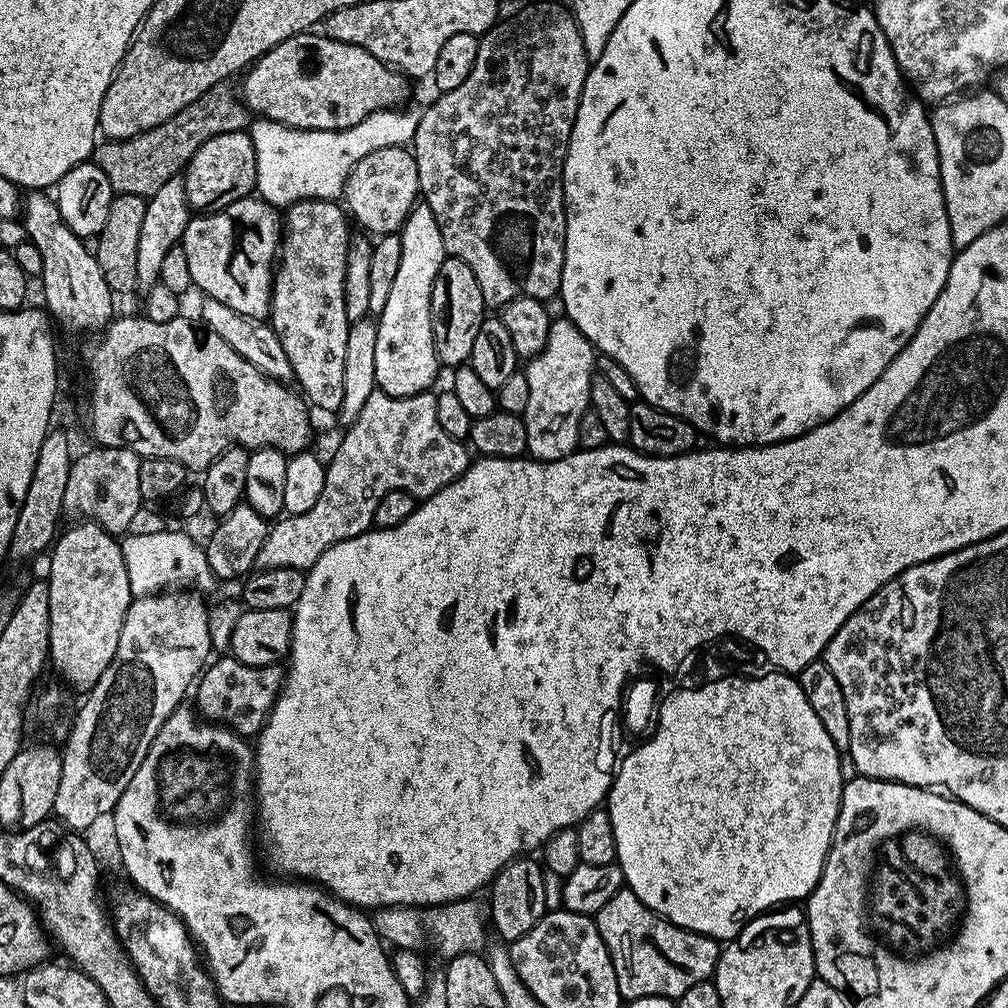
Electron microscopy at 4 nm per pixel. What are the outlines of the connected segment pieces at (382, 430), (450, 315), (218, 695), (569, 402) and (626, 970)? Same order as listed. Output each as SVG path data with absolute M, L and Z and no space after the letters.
M379 390L372 392L366 406L362 406L362 414L358 414L358 418L347 425L345 432L348 433L341 438L332 461L327 461L324 469L326 482L322 486L318 502L314 502L314 506L310 506L306 514L285 515L269 527L266 542L262 550L258 550L257 569L312 568L314 562L318 562L318 558L322 558L322 554L330 550L330 546L369 531L373 527L374 510L378 502L386 498L386 494L402 490L417 498L433 496L462 475L470 463L465 441L450 438L450 434L446 434L446 430L442 430L438 423L436 396L431 391L419 392L413 396L391 396Z
M448 256L438 270L438 278L434 278L432 291L434 346L441 365L460 366L470 360L474 338L477 337L478 328L485 319L486 305L482 298L482 290L478 290L478 278L474 278L474 270L470 270L466 262Z
M231 654L221 656L224 656L221 660L213 659L205 667L197 681L194 690L197 711L206 720L230 727L240 736L255 737L264 728L268 714L276 704L280 689L283 688L285 669L280 664L246 666Z
M567 318L553 319L550 326L550 338L538 355L527 361L523 369L527 384L530 385L530 398L524 411L526 426L527 455L533 460L557 460L568 456L578 448L578 422L590 410L590 382L597 371L598 353L592 343Z
M627 886L614 894L614 898L610 898L610 902L606 902L606 906L595 913L594 919L606 950L609 951L614 973L617 974L618 990L625 1001L665 996L667 1000L676 1002L682 994L686 994L686 990L690 990L690 986L698 986L713 979L716 963L720 960L721 945L710 936L680 928L669 922L665 916L659 916L645 906L638 894L631 892Z

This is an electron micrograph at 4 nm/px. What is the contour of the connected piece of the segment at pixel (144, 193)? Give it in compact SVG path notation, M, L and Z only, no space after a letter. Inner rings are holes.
M228 82L216 84L210 90L206 90L206 94L194 98L194 102L190 102L190 106L178 110L178 114L174 114L174 118L170 118L134 138L129 140L105 139L103 142L97 143L94 162L100 167L102 174L106 174L106 178L110 178L113 193L138 194L145 198L153 196L160 187L166 186L166 182L170 182L170 178L183 173L184 169L188 167L190 158L194 158L194 154L198 154L198 146L202 146L202 142L210 142L210 138L218 138L218 134L245 131L250 124L250 113L243 99L238 95L237 89L235 92L230 85L231 83Z

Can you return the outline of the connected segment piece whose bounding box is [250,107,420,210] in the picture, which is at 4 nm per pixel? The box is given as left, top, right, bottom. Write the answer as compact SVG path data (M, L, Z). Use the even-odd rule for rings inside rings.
M383 108L380 112L362 118L362 122L337 132L302 130L273 120L253 119L250 135L256 159L255 195L277 210L287 210L299 200L335 201L343 197L350 170L354 170L354 166L358 166L366 154L374 154L374 150L411 145L418 130L420 112L407 108Z

